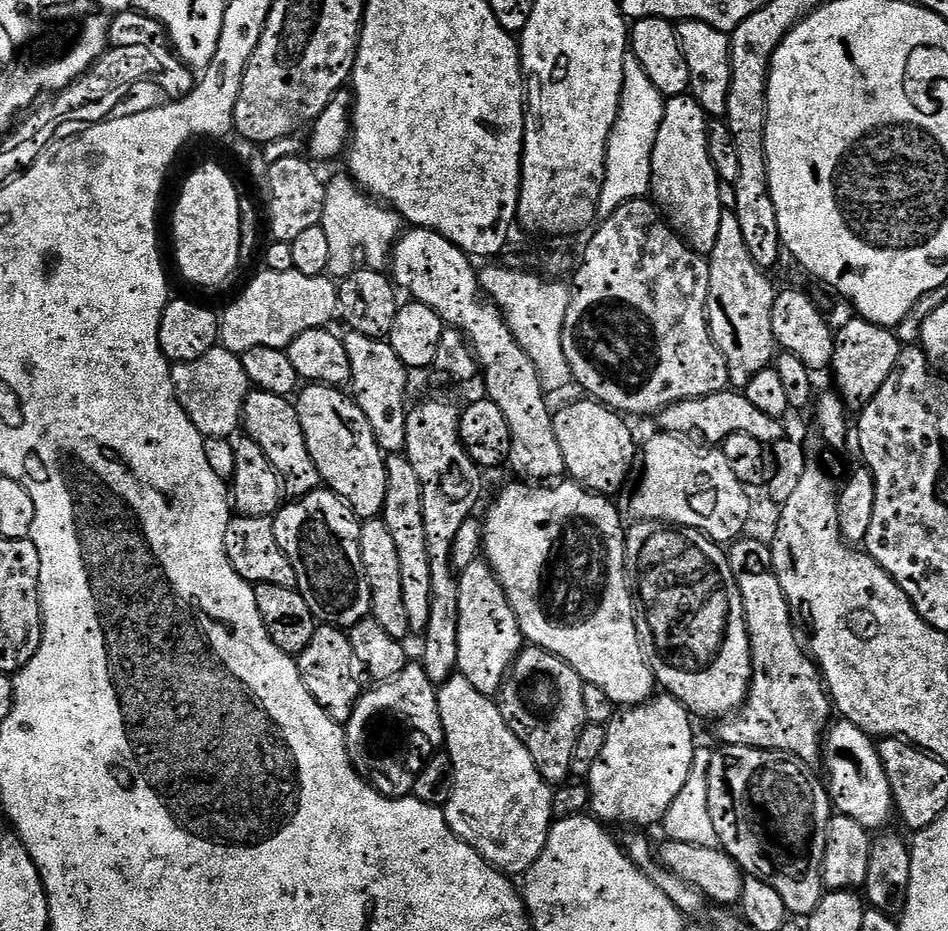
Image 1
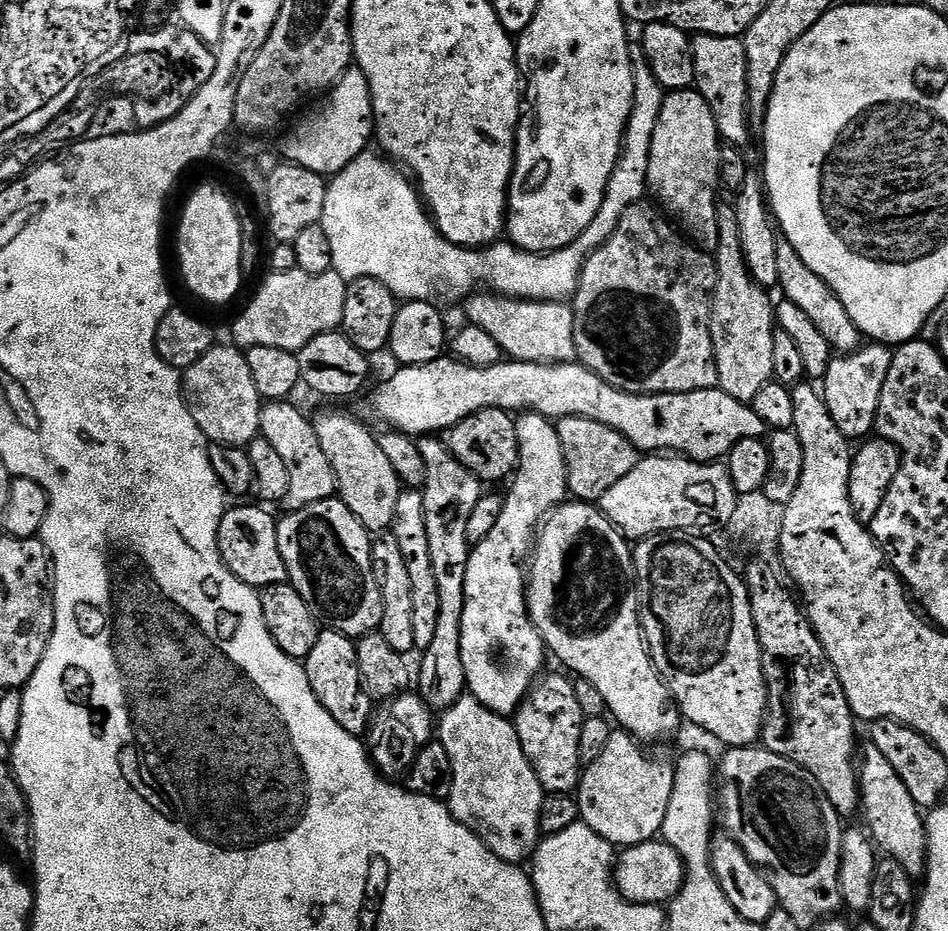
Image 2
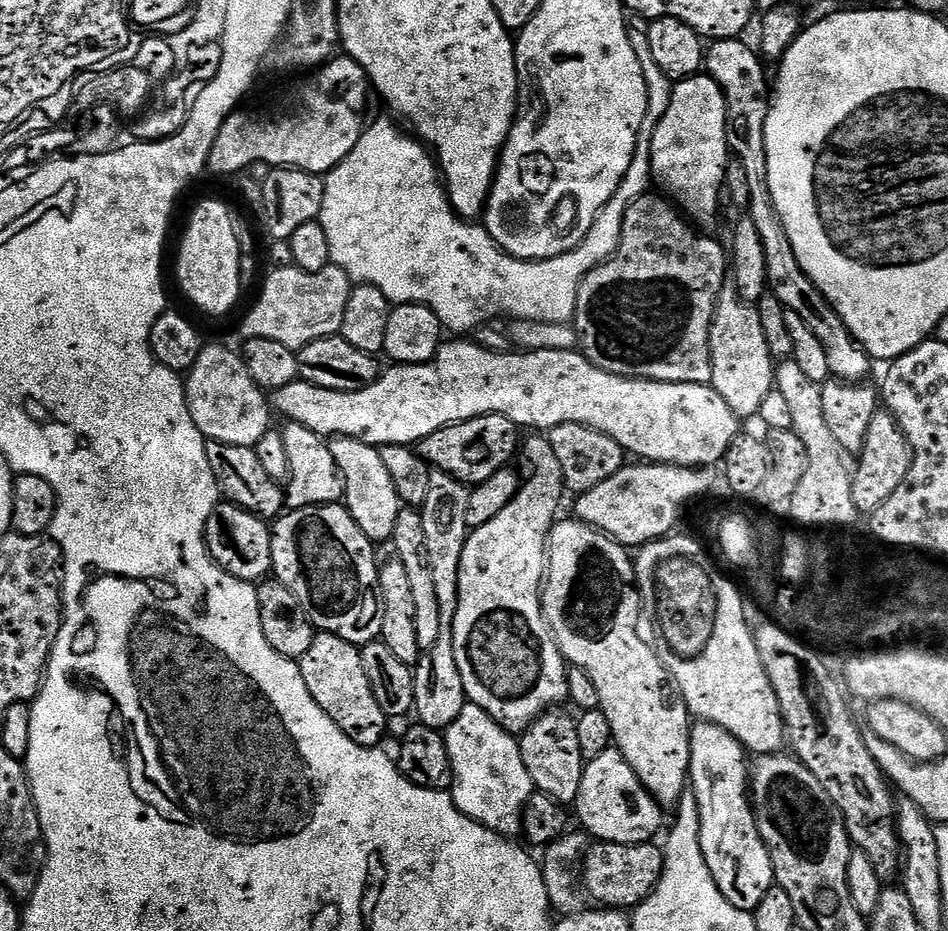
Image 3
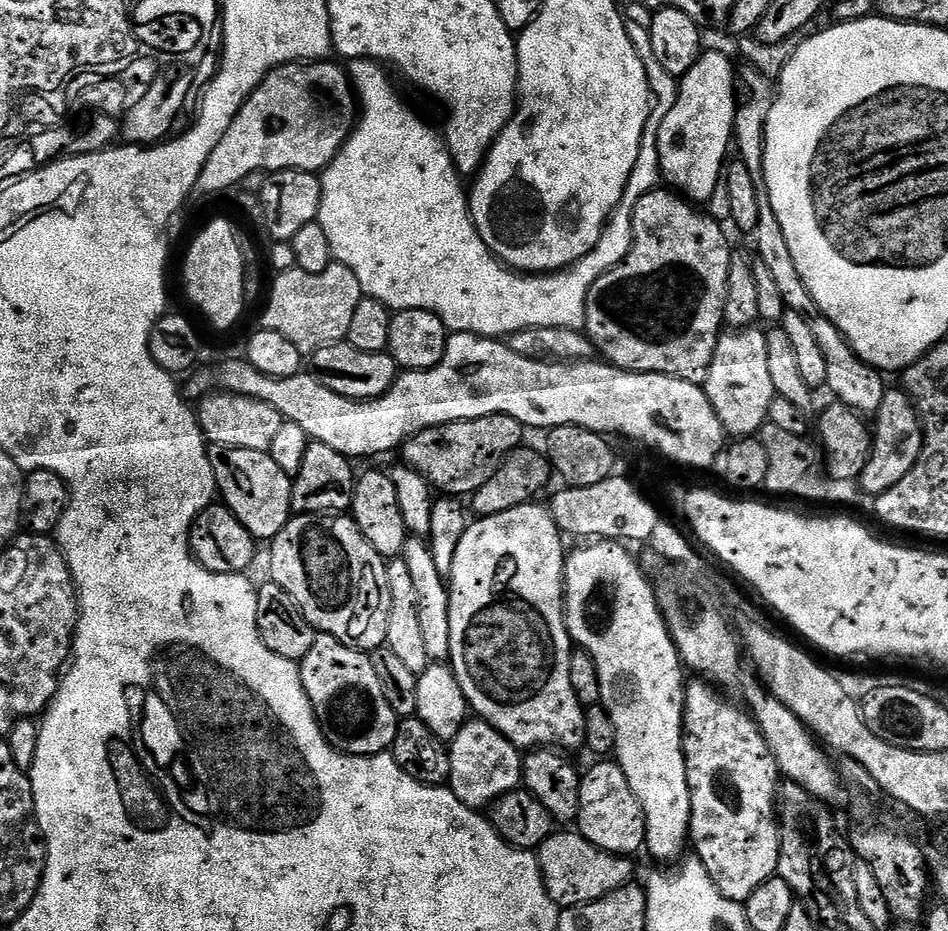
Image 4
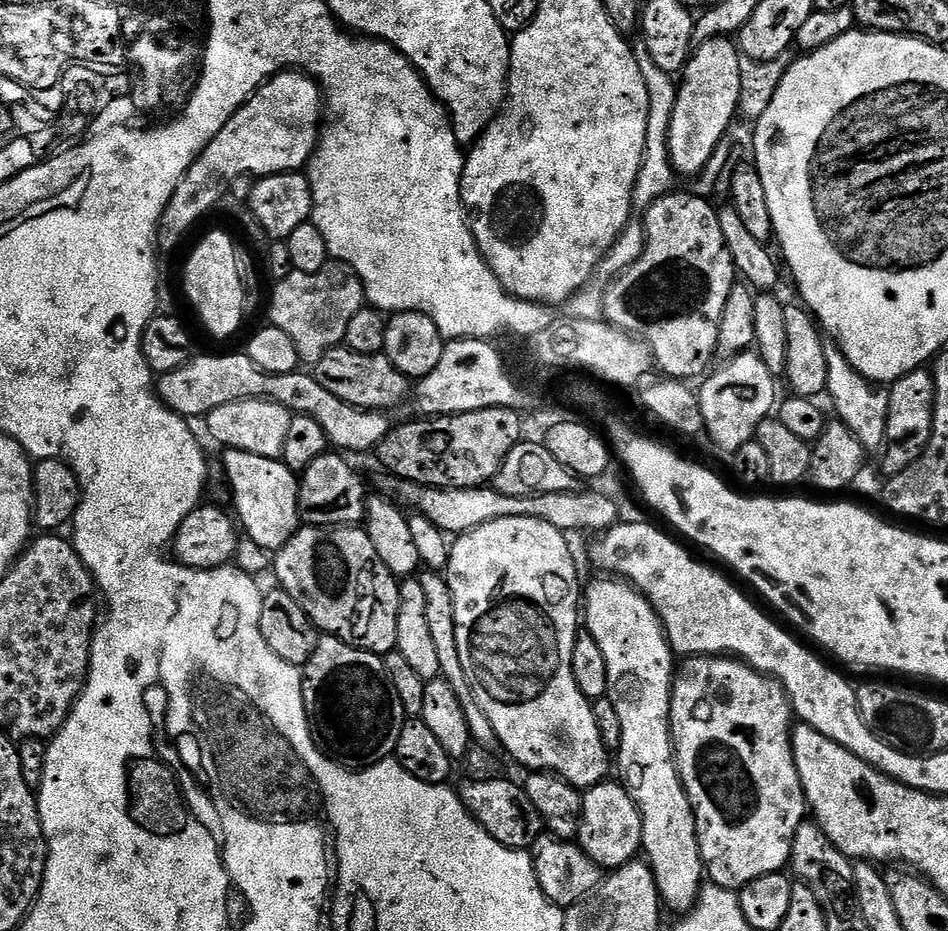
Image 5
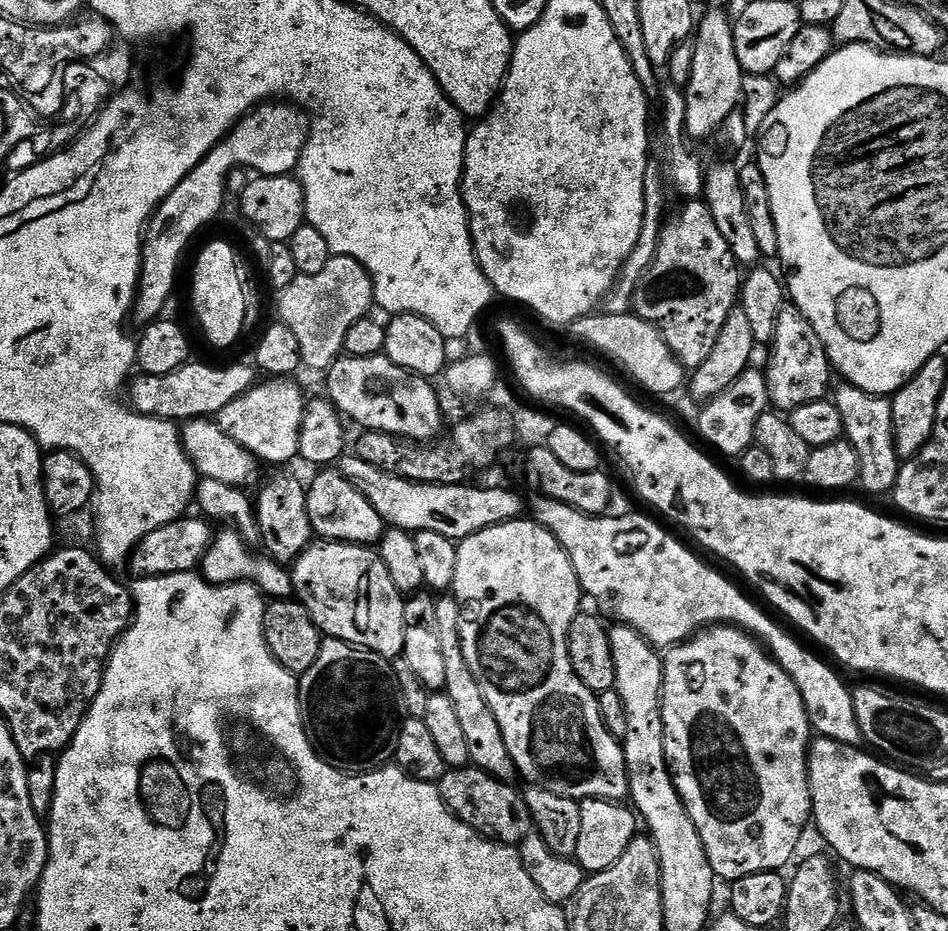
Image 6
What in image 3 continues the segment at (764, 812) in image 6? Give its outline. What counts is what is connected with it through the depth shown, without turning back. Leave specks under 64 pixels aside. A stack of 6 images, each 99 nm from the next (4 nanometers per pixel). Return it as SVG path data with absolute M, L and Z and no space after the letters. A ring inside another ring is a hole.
M696 722L691 725L692 757L688 766L690 788L698 802L702 858L722 890L722 898L738 910L755 913L766 890L776 884L768 847L756 825L750 799L750 764L744 761L746 749L722 726Z

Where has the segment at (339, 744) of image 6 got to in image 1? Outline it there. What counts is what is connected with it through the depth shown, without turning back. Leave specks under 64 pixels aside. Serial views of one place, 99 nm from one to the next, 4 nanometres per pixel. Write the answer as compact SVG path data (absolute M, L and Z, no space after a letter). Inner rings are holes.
M320 624L314 638L310 638L310 646L300 652L298 663L308 692L318 702L318 706L322 706L322 710L326 710L326 714L330 714L336 724L347 725L362 695L362 687L356 681L354 650L350 646L347 631L335 628L332 624Z

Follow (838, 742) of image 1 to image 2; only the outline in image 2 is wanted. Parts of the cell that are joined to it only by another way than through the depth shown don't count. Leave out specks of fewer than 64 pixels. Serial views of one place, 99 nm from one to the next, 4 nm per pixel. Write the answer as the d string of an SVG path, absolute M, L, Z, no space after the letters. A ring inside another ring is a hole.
M871 742L863 745L862 755L858 760L860 778L860 806L862 817L868 825L866 831L872 837L872 843L887 859L898 862L902 870L913 878L923 877L928 867L928 835L926 834L925 813L910 798L910 790L902 786L902 778L882 758L882 750L878 750Z

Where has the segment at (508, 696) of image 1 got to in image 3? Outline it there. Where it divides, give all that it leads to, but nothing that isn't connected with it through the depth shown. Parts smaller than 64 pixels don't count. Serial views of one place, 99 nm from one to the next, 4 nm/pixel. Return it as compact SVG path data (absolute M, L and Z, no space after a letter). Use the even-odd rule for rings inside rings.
M564 710L543 712L519 737L522 763L530 773L532 787L537 792L554 798L565 806L575 805L578 790L582 786L582 774L586 763L582 745L578 742L577 717Z

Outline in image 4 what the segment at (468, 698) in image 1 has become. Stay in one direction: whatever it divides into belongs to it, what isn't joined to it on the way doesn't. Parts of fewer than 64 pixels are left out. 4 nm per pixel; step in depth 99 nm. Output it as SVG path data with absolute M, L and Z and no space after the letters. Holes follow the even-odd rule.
M469 719L450 742L450 787L468 808L487 809L507 792L515 792L522 784L522 752L516 745L487 722Z

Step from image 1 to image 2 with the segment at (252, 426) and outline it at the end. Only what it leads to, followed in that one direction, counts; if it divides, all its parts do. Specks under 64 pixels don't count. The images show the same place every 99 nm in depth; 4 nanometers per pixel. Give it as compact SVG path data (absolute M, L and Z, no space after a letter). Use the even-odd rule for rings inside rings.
M268 402L260 409L260 435L274 446L274 451L286 465L286 474L290 474L290 490L282 502L288 512L297 512L314 502L331 500L337 495L336 475L322 454L322 445L318 442L315 423L307 420L292 402Z

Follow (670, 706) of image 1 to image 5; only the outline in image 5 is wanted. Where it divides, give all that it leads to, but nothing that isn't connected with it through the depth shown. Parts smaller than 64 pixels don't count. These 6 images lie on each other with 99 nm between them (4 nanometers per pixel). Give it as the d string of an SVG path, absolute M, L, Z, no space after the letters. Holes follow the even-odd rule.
M623 783L595 784L583 793L584 805L580 815L580 849L605 870L620 868L641 855L644 835L638 806L630 798Z

